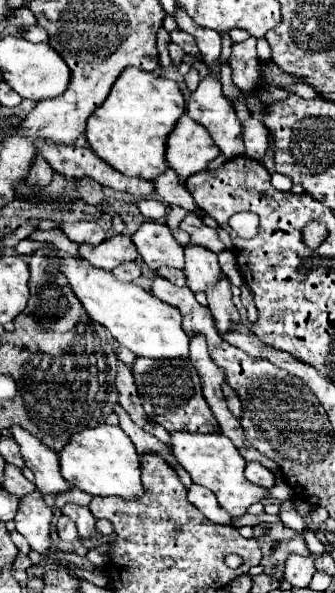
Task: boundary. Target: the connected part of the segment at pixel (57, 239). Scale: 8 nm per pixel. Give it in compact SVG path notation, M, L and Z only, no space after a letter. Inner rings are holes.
M54 229L54 231L34 231L30 235L30 239L40 239L42 243L52 243L56 249L62 249L62 251L72 251L72 255L78 257L78 245L72 243L60 229Z

